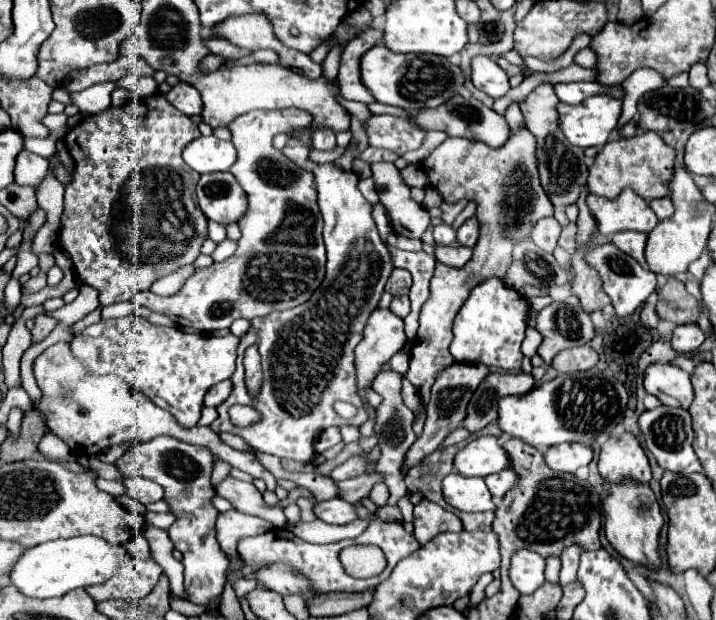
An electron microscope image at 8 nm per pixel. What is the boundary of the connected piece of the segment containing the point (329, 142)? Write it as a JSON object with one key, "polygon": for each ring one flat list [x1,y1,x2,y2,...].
{"polygon":[[315,128,313,132,313,146,315,150,331,150,335,148,335,132,329,130,329,128]]}

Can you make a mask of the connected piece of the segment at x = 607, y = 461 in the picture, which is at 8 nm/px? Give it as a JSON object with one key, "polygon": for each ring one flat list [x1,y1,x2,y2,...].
{"polygon":[[625,432,623,438,611,438,601,446,599,472,607,482,651,480,649,460,639,446,639,440,629,432]]}

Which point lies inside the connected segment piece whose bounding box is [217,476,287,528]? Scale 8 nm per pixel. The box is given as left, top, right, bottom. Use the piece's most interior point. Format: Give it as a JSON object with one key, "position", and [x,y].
{"position":[244,496]}

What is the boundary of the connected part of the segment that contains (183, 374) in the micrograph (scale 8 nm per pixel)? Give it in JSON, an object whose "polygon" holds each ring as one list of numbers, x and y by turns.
{"polygon":[[131,302,105,306,101,310,101,322,107,322,103,334,97,338,77,336,71,342,73,354,83,364,87,364,87,372,95,372,101,376,115,374,137,394,147,396,153,404,171,412,181,426,195,426,203,408,205,392,213,384,231,378,235,372,239,338,233,334,215,338,187,334,177,328,155,326,145,318,135,316,135,304]]}

